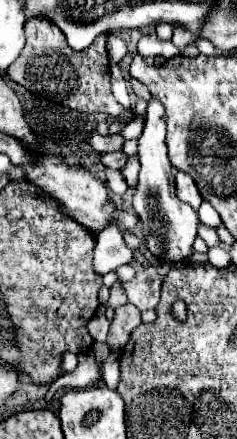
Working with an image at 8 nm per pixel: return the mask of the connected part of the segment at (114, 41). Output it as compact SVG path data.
M110 34L106 39L106 49L111 64L118 64L127 54L127 46L121 37Z

